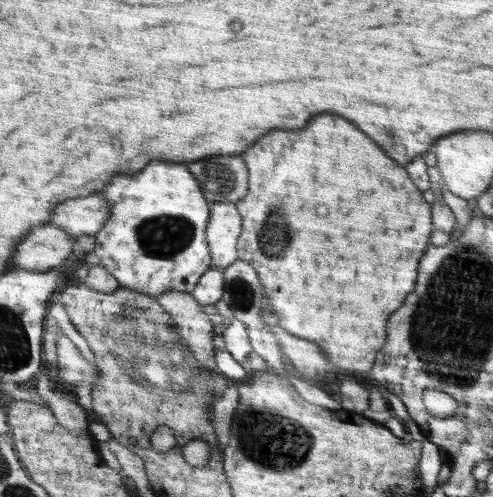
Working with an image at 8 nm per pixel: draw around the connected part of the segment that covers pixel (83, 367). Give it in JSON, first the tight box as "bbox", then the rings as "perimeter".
{"bbox":[56,335,99,389],"perimeter":[[[59,335],[56,352],[59,383],[76,387],[79,381],[87,381],[87,383],[91,383],[92,389],[95,387],[95,383],[99,381],[99,373],[97,373],[95,365],[91,365],[81,355],[79,348],[75,347],[69,338]]]}

